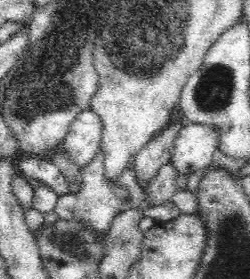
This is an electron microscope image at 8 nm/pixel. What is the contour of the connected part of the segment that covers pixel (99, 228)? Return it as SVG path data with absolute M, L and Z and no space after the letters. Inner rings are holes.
M101 151L94 154L93 160L86 164L82 171L82 185L80 189L67 196L58 198L54 212L57 213L59 219L70 221L73 219L83 221L87 227L91 227L91 231L95 235L99 235L101 239L105 238L110 229L113 219L131 208L141 208L146 204L146 191L137 184L133 172L133 166L125 168L117 179L109 181L105 179L103 168L103 153Z

